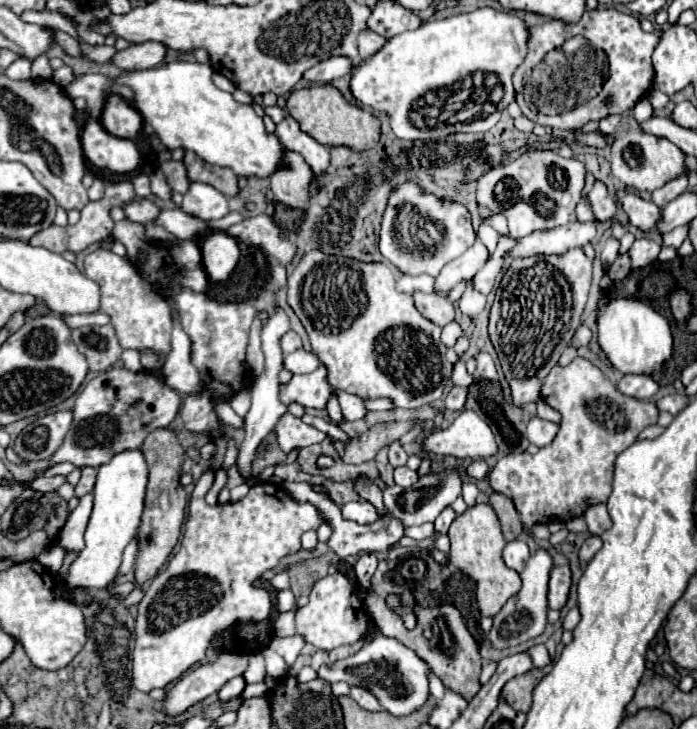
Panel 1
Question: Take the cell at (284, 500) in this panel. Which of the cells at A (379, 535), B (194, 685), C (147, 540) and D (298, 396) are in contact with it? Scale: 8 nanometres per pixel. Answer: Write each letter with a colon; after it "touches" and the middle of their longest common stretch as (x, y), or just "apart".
A: touches (303, 501)
B: touches (186, 671)
C: touches (184, 520)
D: apart

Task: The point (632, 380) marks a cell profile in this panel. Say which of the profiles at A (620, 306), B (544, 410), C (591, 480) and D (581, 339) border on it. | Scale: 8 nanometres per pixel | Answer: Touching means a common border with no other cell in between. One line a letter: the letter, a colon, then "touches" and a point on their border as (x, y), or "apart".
A: touches (638, 374)
B: apart
C: touches (630, 395)
D: apart

